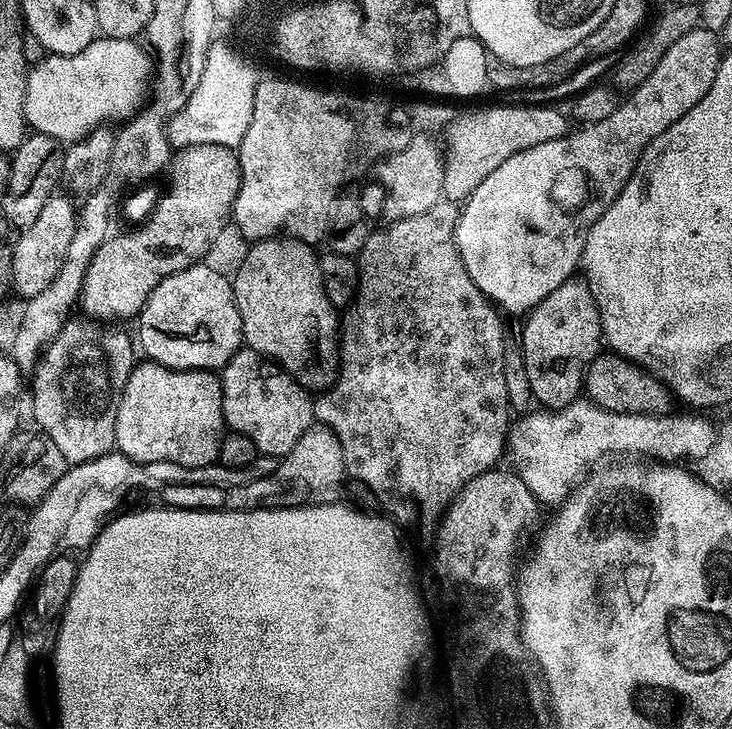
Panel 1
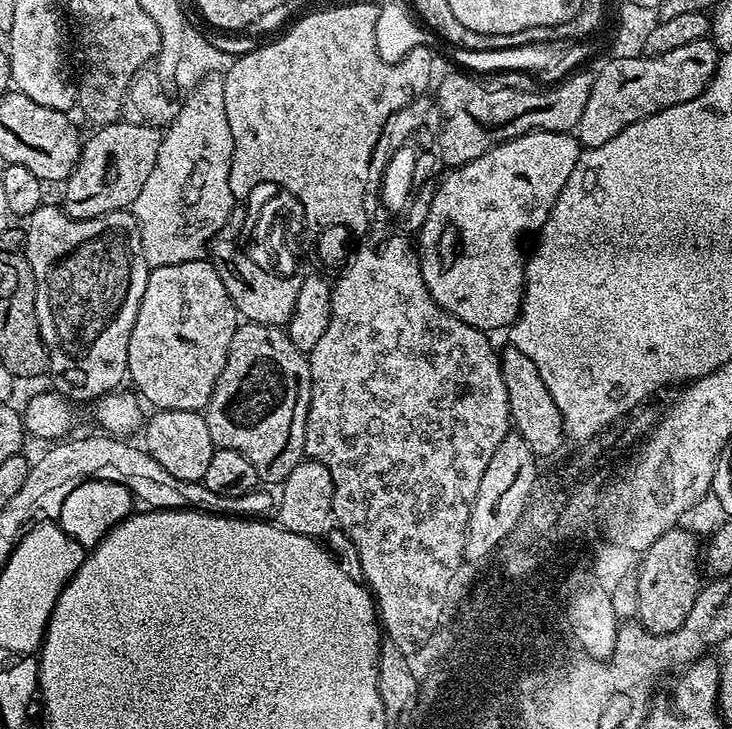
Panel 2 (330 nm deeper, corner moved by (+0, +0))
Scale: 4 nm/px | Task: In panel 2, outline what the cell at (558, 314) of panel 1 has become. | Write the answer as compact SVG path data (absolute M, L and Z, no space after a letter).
M508 433L498 450L494 450L494 458L490 458L490 466L486 466L486 474L482 474L480 496L476 509L470 513L470 522L466 530L465 542L468 543L468 555L480 556L487 552L492 544L508 532L519 516L523 507L524 496L532 482L532 459L528 450L516 436Z

